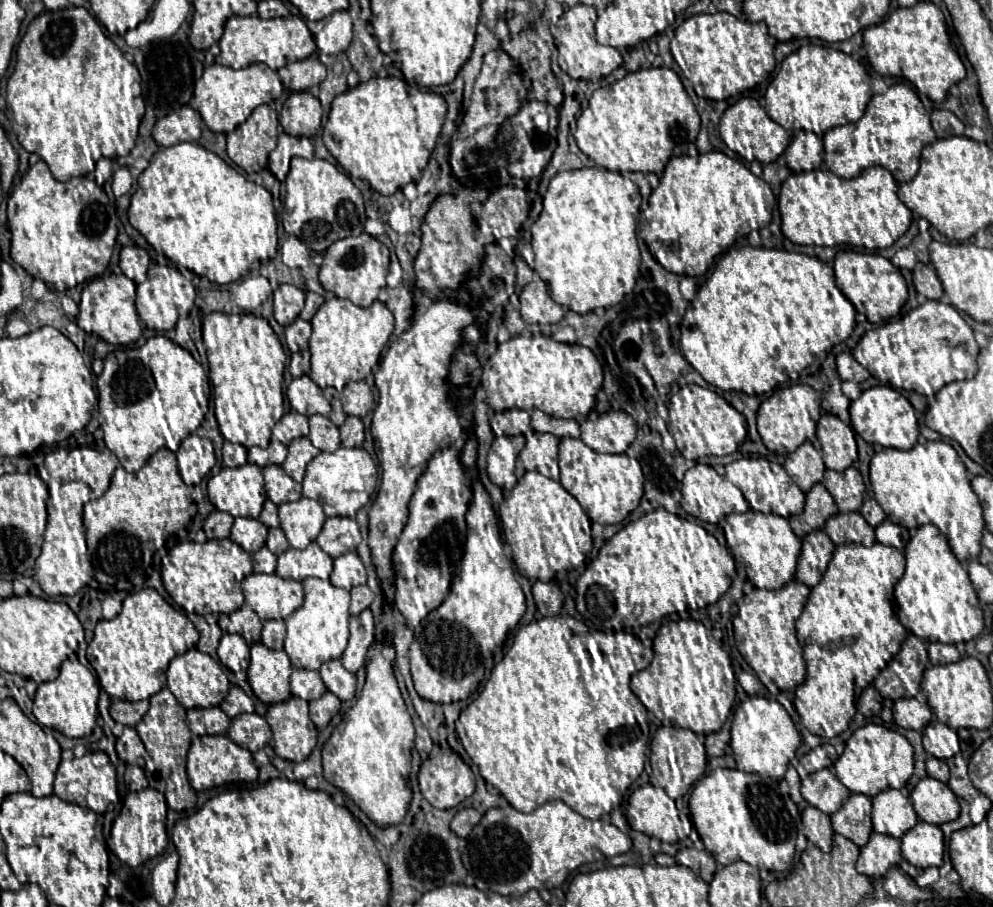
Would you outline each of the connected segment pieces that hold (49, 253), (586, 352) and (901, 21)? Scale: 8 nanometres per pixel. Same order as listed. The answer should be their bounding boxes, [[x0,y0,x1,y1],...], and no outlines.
[[8,160,118,292],[482,334,604,418],[864,2,966,104]]

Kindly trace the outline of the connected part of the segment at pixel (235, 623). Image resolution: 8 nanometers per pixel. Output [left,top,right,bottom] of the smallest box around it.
[218,604,262,644]

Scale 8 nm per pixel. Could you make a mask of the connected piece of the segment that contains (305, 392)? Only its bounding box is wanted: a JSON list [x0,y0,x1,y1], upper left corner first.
[286,376,332,416]

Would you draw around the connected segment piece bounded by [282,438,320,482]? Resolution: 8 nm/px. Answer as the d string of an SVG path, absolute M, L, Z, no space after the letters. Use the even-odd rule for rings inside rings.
M296 438L296 442L290 442L290 446L288 446L288 458L282 468L292 480L302 482L308 462L312 458L316 458L318 454L320 454L320 450L316 450L308 438Z

